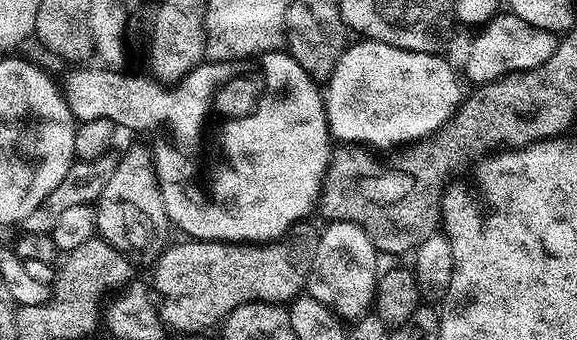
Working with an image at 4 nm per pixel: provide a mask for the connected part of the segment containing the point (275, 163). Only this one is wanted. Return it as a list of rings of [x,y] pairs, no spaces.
[[[272,52],[260,54],[254,60],[213,62],[199,65],[195,70],[184,76],[179,83],[166,88],[150,76],[137,78],[129,76],[127,72],[120,72],[115,68],[98,68],[99,70],[83,70],[87,68],[71,68],[61,83],[63,99],[71,109],[71,115],[76,123],[84,122],[90,118],[107,118],[114,122],[116,127],[127,130],[171,130],[171,146],[167,142],[154,143],[154,160],[156,174],[159,177],[161,194],[165,200],[165,210],[168,213],[170,225],[177,231],[184,230],[186,237],[200,242],[246,242],[262,244],[270,240],[279,240],[290,228],[293,222],[305,217],[310,210],[314,211],[319,197],[319,188],[327,170],[333,149],[333,137],[328,130],[327,112],[324,106],[324,91],[320,83],[310,78],[287,52]]]

